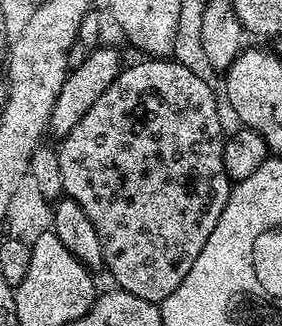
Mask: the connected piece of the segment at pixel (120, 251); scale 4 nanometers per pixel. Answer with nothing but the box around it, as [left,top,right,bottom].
[57,57,232,304]

